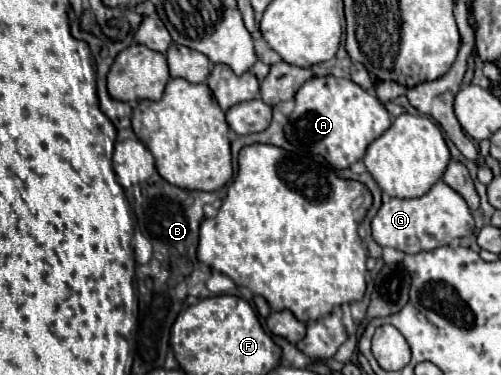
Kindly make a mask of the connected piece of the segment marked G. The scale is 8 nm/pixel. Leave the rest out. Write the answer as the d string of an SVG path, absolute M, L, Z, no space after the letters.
M442 179L422 197L414 199L390 199L380 207L372 219L372 237L382 247L394 247L404 253L430 251L442 245L450 245L454 239L470 237L474 233L474 217L464 197L456 193Z

